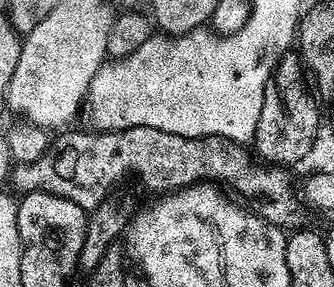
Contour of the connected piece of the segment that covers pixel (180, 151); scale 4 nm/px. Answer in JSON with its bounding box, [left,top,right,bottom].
[21,126,298,230]

